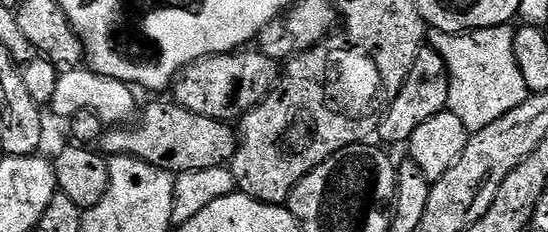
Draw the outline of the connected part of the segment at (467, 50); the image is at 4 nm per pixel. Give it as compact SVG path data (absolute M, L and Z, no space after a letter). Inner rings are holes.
M500 24L461 33L429 28L426 31L426 43L447 62L448 109L470 133L485 129L529 99L531 93L515 58L514 29L510 25Z

